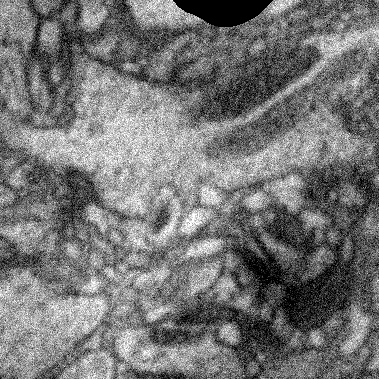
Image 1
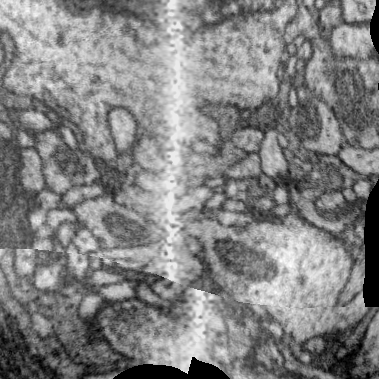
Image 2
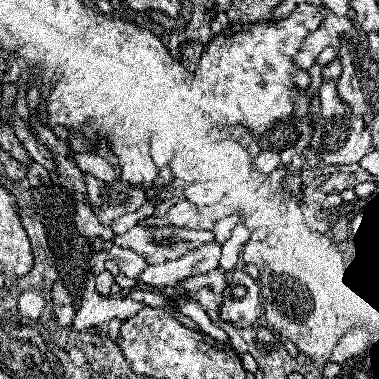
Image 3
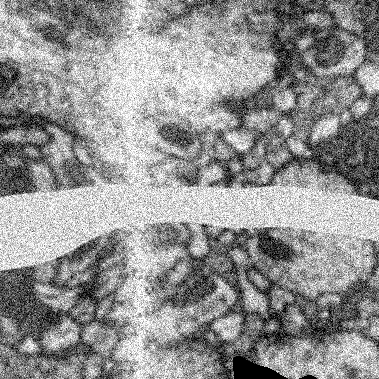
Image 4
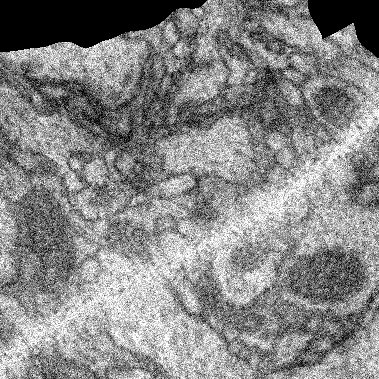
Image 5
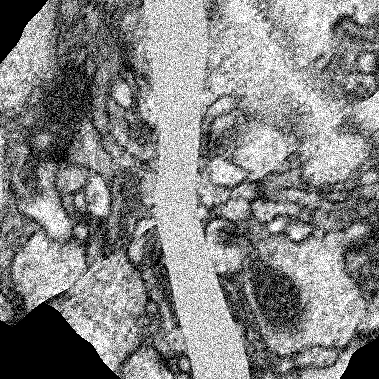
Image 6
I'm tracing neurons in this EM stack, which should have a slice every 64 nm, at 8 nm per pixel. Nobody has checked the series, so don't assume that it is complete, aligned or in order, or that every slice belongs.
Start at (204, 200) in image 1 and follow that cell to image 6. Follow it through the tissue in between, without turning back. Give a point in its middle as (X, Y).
(222, 106)

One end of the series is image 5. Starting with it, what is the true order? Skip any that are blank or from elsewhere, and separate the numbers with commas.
5, 6, 3, 2, 4, 1

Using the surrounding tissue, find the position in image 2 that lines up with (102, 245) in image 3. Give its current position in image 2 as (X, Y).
(54, 206)

